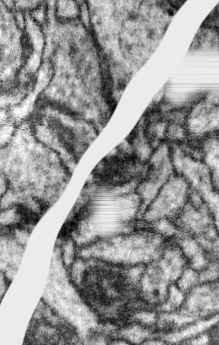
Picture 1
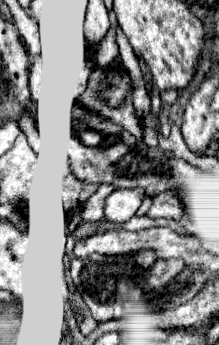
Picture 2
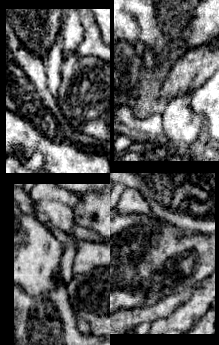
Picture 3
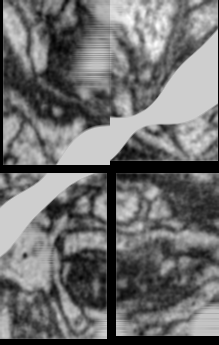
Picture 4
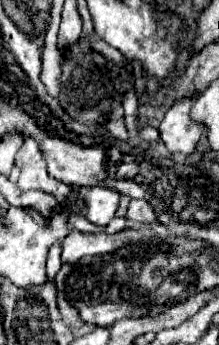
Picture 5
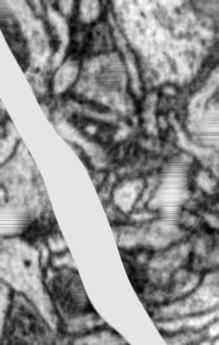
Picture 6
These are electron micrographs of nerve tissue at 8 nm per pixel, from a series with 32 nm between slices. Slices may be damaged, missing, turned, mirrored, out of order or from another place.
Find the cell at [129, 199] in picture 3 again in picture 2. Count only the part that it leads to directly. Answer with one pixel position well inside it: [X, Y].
[165, 206]

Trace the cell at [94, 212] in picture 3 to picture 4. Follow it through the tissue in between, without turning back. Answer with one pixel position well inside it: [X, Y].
[123, 206]

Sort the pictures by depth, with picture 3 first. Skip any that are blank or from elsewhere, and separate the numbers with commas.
3, 5, 4, 2, 6, 1

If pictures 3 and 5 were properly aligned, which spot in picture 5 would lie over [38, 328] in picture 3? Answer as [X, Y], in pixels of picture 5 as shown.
[25, 317]

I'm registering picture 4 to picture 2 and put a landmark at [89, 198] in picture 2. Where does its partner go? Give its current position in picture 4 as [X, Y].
[80, 197]

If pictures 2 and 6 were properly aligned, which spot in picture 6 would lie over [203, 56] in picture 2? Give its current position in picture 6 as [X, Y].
[208, 50]

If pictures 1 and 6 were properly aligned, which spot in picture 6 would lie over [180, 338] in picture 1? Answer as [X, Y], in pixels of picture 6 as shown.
[189, 326]

